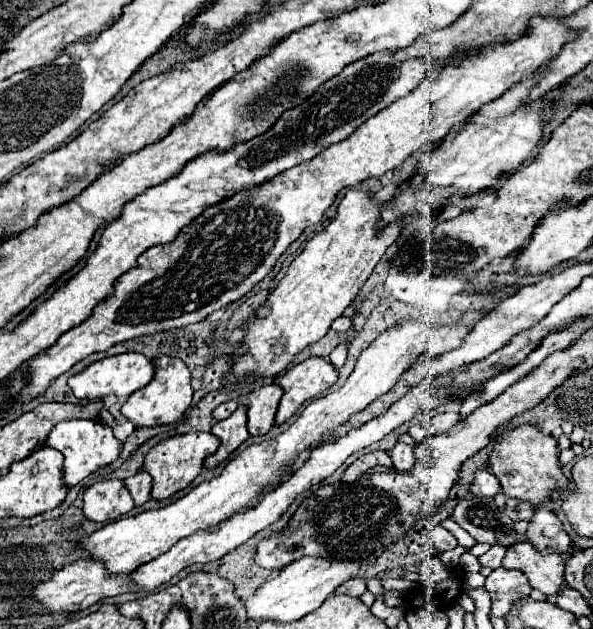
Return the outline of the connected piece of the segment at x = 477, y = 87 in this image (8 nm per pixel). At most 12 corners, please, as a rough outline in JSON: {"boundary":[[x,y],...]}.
{"boundary":[[574,36],[422,80],[350,138],[206,208],[24,364],[30,402],[94,352],[240,300],[342,188],[394,170]]}

